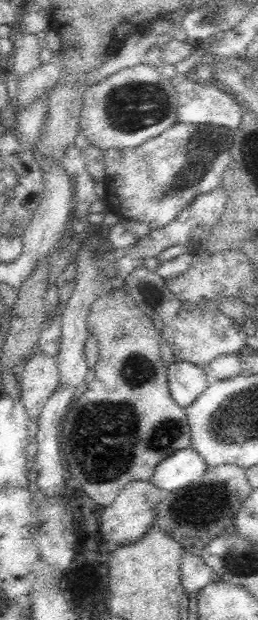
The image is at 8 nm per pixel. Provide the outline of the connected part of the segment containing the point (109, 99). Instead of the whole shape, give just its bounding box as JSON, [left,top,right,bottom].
[79,63,178,150]

